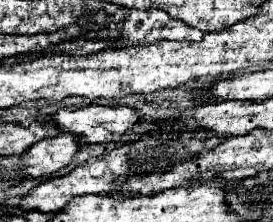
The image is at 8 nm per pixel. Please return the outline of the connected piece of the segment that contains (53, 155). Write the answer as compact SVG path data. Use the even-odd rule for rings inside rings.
M58 134L54 138L36 142L22 156L22 176L24 178L44 178L60 168L68 166L78 150L78 138L72 134Z

